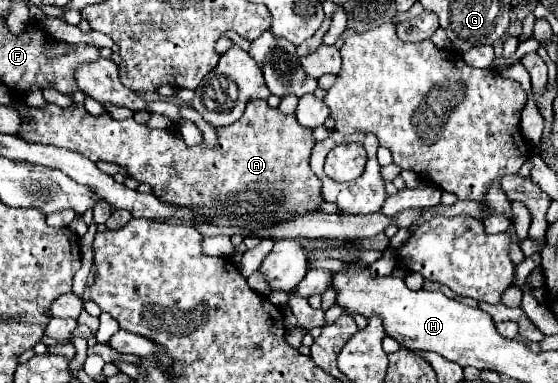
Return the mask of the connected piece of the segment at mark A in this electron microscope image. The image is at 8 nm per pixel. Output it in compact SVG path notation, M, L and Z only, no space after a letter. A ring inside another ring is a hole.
M267 100L249 102L237 122L217 128L217 142L213 146L203 142L187 146L173 128L153 130L137 124L133 118L115 120L109 112L91 116L77 104L69 108L55 104L45 108L27 106L17 136L27 142L79 152L93 162L105 160L123 166L131 178L149 184L161 202L197 210L197 214L213 218L209 222L213 226L261 230L261 226L285 222L293 214L321 210L325 202L321 198L321 180L309 168L309 156L315 146L313 130L301 126L295 114L281 114L277 108L271 108ZM223 218L233 220L233 224L221 224Z

